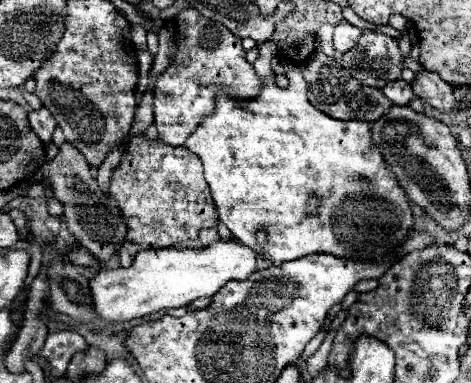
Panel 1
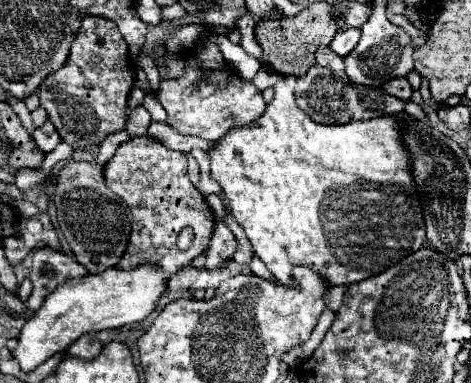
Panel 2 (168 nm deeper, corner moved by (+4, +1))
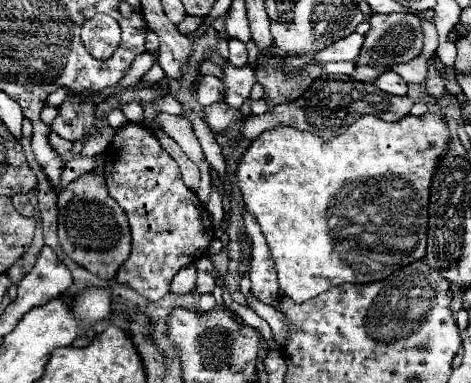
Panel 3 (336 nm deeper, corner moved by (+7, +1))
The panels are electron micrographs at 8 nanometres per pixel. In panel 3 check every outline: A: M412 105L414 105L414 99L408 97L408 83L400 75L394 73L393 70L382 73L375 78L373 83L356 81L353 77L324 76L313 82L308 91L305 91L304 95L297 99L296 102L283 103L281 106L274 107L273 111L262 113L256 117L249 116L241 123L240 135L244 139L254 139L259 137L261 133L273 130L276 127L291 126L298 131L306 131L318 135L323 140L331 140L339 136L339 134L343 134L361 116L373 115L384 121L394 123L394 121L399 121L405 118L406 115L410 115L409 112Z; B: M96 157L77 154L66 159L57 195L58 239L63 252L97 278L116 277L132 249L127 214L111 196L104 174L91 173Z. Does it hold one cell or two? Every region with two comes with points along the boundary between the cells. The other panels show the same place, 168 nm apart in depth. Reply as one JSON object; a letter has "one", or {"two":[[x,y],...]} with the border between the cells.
{"A":{"two":[[373,82],[384,92],[407,96]]},"B":{"two":[[90,172],[84,172],[60,188]]}}

